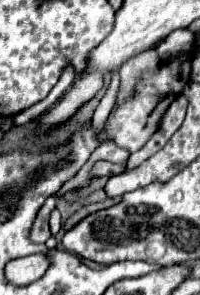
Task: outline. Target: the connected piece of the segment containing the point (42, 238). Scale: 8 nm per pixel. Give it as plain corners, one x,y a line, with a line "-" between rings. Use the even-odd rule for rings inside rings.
50,196
50,198
46,198
46,202
44,202
44,204
42,204
42,208
38,210
36,220
34,220
34,226
32,226
32,230
30,230
30,240
32,240
32,242
42,244
51,237
49,218
50,212
55,208
55,197

